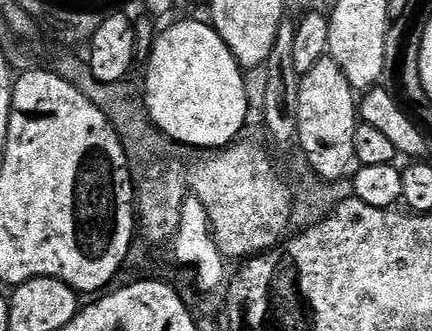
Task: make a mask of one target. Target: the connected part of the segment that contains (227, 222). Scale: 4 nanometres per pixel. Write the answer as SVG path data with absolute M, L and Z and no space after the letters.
M232 143L218 151L212 152L208 161L203 161L195 169L191 181L195 184L194 196L198 197L208 213L211 232L219 245L224 258L243 257L250 259L258 254L274 249L284 240L288 232L287 224L293 221L293 193L287 190L285 182L279 178L271 157L259 145L239 145Z

